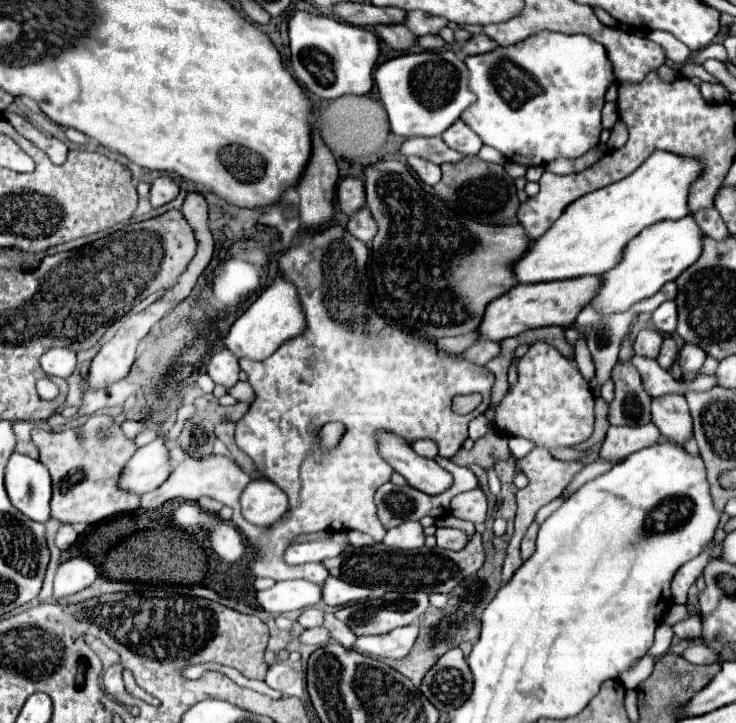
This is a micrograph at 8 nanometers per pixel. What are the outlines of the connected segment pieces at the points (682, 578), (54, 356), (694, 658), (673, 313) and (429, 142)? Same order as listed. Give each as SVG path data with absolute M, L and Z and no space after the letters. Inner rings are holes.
M709 541L707 549L703 549L703 553L699 557L695 557L691 563L685 563L673 577L671 583L671 591L673 591L673 601L675 603L685 603L687 601L687 591L693 585L695 577L699 577L699 573L703 573L707 561L711 559L711 551L715 547L715 541Z
M49 349L41 357L41 369L49 377L67 379L75 371L75 353L69 349Z
M695 645L695 647L689 647L683 657L695 665L709 665L709 663L715 663L717 661L717 651L707 647L707 645Z
M665 301L653 311L653 323L661 333L673 333L677 329L677 307L675 301Z
M413 137L413 139L407 139L401 145L401 155L405 155L405 157L417 155L417 157L429 159L429 161L433 161L437 165L459 163L461 159L465 159L463 153L459 153L455 149L449 149L441 141L441 137Z

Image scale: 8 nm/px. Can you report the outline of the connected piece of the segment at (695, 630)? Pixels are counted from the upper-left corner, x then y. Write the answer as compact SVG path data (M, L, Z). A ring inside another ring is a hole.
M689 607L689 609L693 613L693 617L673 625L673 631L679 639L699 639L701 637L701 619L697 617L697 611L693 607Z

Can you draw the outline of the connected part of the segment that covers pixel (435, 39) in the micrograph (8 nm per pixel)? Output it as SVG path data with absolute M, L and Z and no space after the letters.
M425 35L419 39L419 47L423 49L443 49L447 43L439 35Z

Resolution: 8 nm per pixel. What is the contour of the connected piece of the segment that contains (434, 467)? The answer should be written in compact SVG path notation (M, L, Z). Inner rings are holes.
M379 429L375 433L379 455L405 477L405 481L429 495L439 495L449 489L451 475L443 471L433 459L425 459L417 455L411 445L403 437L399 437L393 431Z

